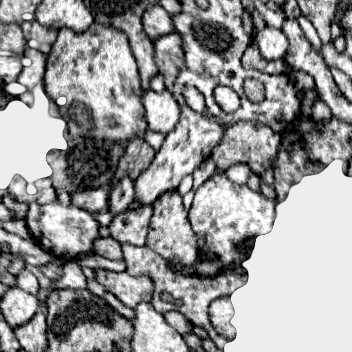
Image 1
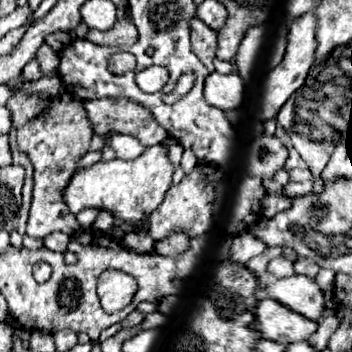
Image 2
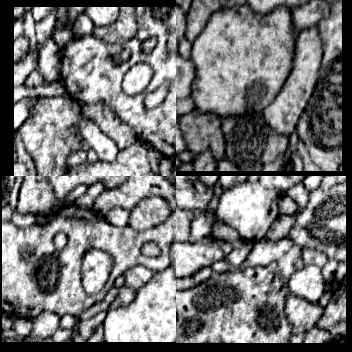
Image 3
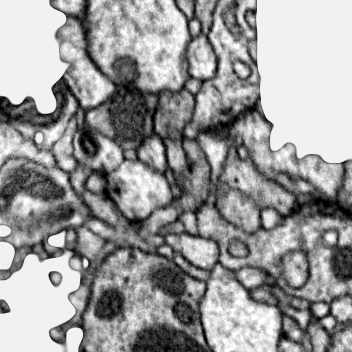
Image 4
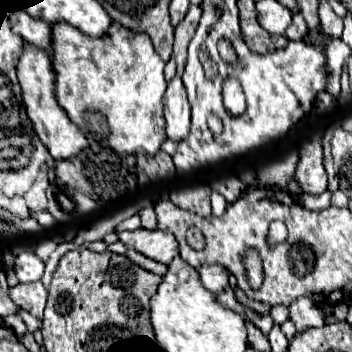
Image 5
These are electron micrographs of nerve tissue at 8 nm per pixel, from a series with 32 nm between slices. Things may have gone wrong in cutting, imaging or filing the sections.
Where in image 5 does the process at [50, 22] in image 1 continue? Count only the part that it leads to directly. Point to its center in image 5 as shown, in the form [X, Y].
[51, 0]

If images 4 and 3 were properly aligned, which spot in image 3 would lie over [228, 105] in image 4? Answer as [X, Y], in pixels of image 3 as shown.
[166, 137]

